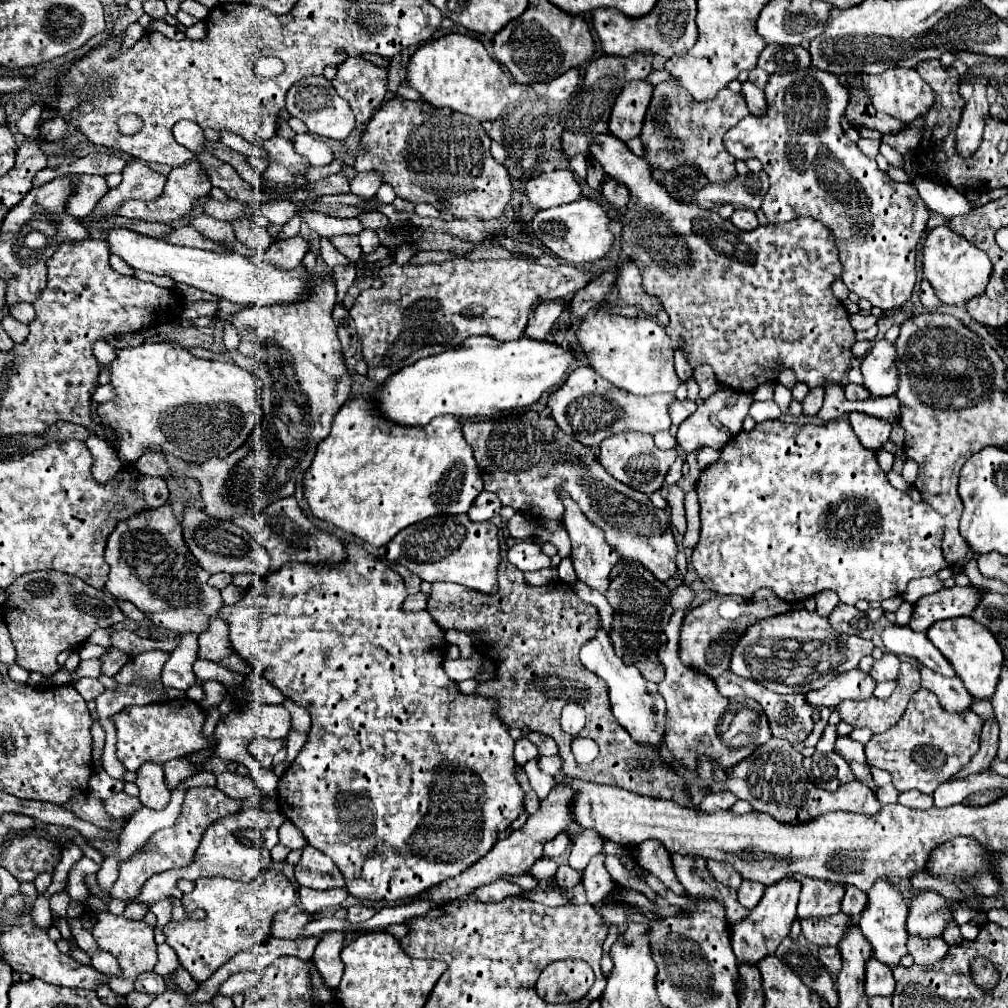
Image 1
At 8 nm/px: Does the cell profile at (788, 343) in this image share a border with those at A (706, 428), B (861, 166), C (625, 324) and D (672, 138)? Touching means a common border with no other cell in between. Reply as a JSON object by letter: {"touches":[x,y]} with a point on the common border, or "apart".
{"A":{"touches":[727,387]},"B":{"touches":[824,226]},"C":{"touches":[670,338]},"D":{"touches":[648,163]}}

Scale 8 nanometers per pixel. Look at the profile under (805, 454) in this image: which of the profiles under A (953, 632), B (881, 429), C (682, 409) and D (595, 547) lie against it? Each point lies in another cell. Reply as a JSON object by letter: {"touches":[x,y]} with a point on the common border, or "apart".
{"A":"apart","B":{"touches":[858,438]},"C":"apart","D":"apart"}

